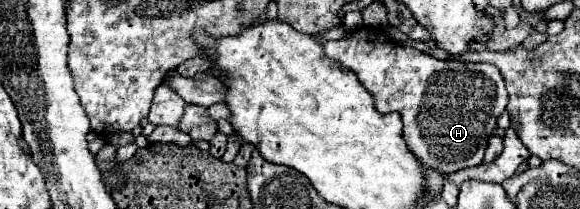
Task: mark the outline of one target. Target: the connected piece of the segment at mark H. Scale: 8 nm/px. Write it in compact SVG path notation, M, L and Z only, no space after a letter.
M357 29L353 37L325 43L327 57L339 61L345 69L353 71L361 85L373 95L379 113L399 113L403 119L403 139L411 153L423 167L439 173L455 173L483 161L487 141L497 125L497 117L507 107L507 91L503 75L495 65L465 63L465 61L439 61L413 47L395 45L379 29Z

